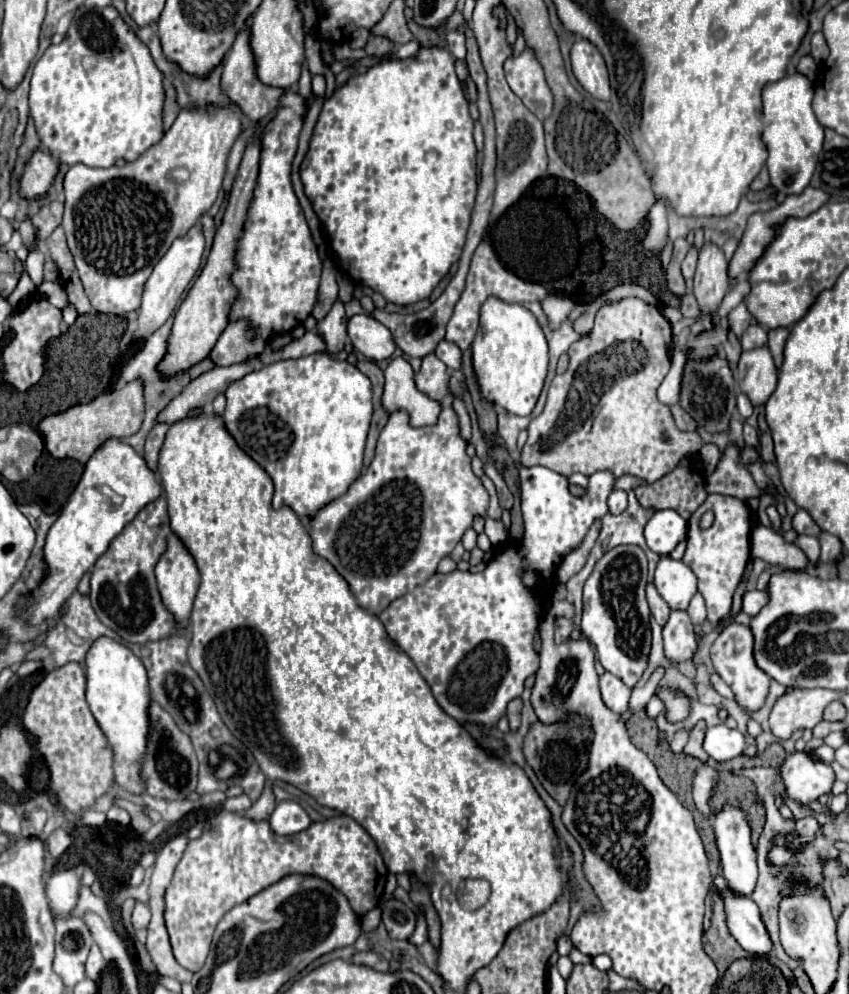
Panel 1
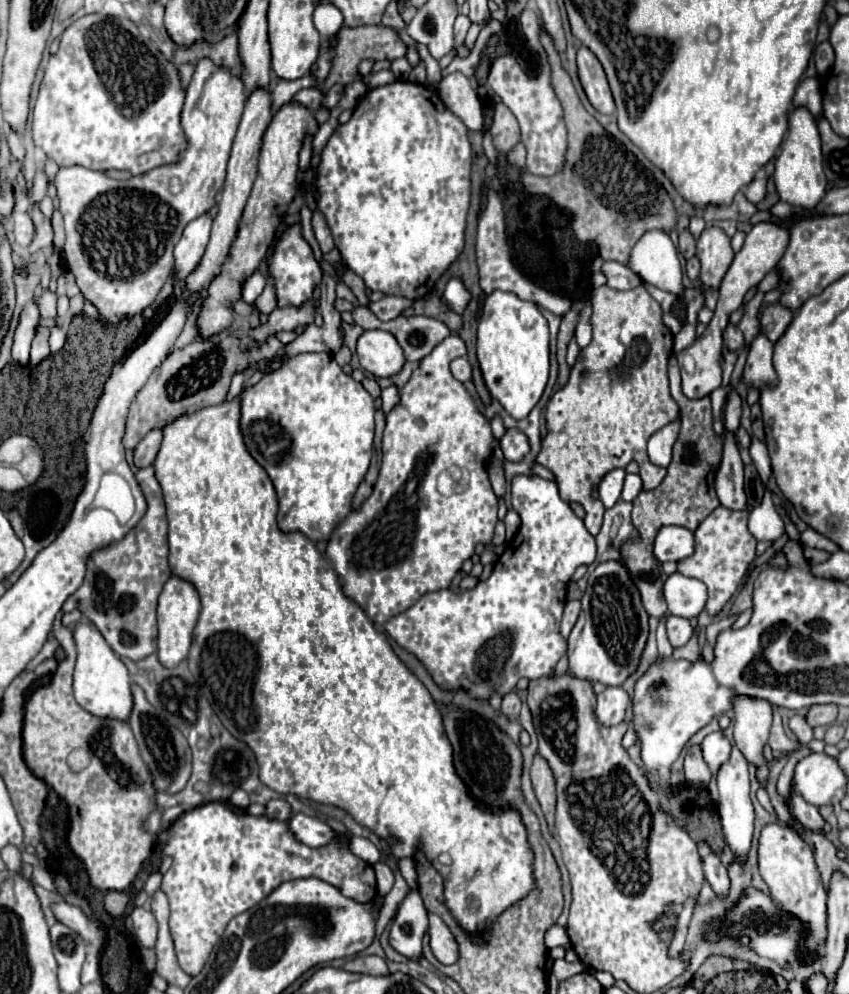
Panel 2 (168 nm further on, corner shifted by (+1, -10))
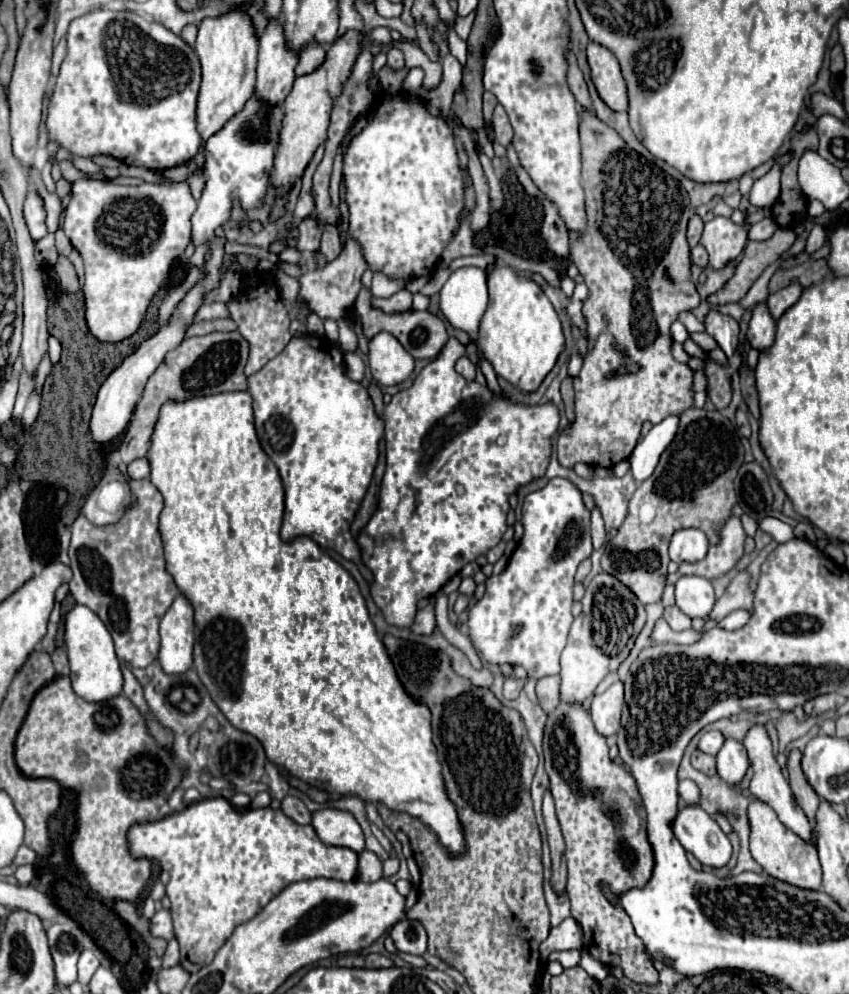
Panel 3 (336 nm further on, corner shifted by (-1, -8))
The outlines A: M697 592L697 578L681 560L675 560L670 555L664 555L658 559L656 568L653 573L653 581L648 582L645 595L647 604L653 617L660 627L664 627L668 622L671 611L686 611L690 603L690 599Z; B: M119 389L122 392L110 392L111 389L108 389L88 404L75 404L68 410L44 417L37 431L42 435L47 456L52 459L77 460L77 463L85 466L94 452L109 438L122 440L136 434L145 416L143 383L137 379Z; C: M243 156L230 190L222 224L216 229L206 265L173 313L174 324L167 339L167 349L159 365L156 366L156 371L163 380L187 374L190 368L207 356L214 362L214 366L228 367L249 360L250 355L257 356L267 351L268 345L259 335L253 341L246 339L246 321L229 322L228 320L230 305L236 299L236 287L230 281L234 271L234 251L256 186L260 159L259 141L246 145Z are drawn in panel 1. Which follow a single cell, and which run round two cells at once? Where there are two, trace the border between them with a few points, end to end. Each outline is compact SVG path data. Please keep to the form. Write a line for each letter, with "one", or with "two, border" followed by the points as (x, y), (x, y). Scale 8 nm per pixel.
A: two, border (652, 581), (657, 593), (671, 610)
B: one
C: two, border (229, 322), (217, 337), (209, 355)

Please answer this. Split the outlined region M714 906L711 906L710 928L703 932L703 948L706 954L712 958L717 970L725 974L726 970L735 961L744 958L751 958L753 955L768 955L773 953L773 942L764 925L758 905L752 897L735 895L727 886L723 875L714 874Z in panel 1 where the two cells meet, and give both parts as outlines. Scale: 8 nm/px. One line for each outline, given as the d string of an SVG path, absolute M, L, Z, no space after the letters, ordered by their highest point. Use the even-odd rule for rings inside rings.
M714 874L712 885L724 901L729 934L740 944L740 947L752 955L766 956L773 953L772 939L764 925L760 909L752 897L735 895L727 886L723 875Z
M714 892L714 906L711 906L710 928L703 932L703 948L712 958L717 970L725 974L726 970L735 961L753 956L745 952L740 944L729 934L725 918L724 901L721 894Z

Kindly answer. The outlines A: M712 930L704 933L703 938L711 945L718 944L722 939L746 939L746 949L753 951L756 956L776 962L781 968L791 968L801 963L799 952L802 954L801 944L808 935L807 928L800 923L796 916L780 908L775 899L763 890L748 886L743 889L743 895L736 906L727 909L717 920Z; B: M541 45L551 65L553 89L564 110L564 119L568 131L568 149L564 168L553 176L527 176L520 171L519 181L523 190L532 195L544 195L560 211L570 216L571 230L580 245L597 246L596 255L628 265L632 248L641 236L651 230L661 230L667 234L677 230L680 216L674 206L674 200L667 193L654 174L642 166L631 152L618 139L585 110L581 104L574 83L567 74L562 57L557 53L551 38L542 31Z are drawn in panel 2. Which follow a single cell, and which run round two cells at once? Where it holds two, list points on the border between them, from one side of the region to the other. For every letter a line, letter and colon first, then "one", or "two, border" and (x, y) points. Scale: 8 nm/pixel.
A: one
B: one

